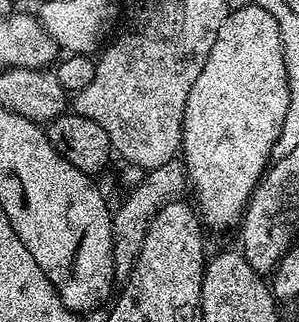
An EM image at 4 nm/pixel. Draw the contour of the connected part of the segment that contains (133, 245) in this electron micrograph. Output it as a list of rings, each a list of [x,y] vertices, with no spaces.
[[[174,160],[157,169],[147,170],[144,178],[127,190],[128,198],[120,206],[115,206],[112,214],[112,254],[117,282],[127,281],[130,271],[134,271],[134,263],[142,251],[142,239],[146,239],[146,231],[156,212],[166,202],[177,200],[183,189],[186,189],[184,166],[179,160]]]

